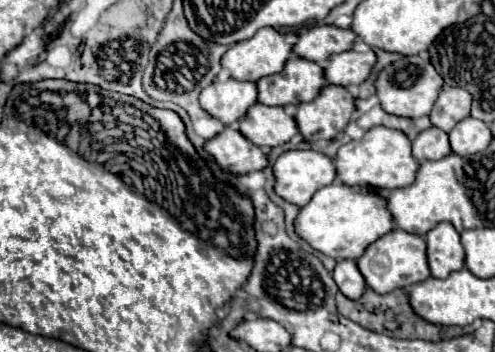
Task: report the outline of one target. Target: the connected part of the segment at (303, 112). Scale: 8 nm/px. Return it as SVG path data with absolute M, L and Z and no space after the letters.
M326 85L314 101L298 105L298 131L306 141L338 139L354 111L356 97L348 89L340 85Z

